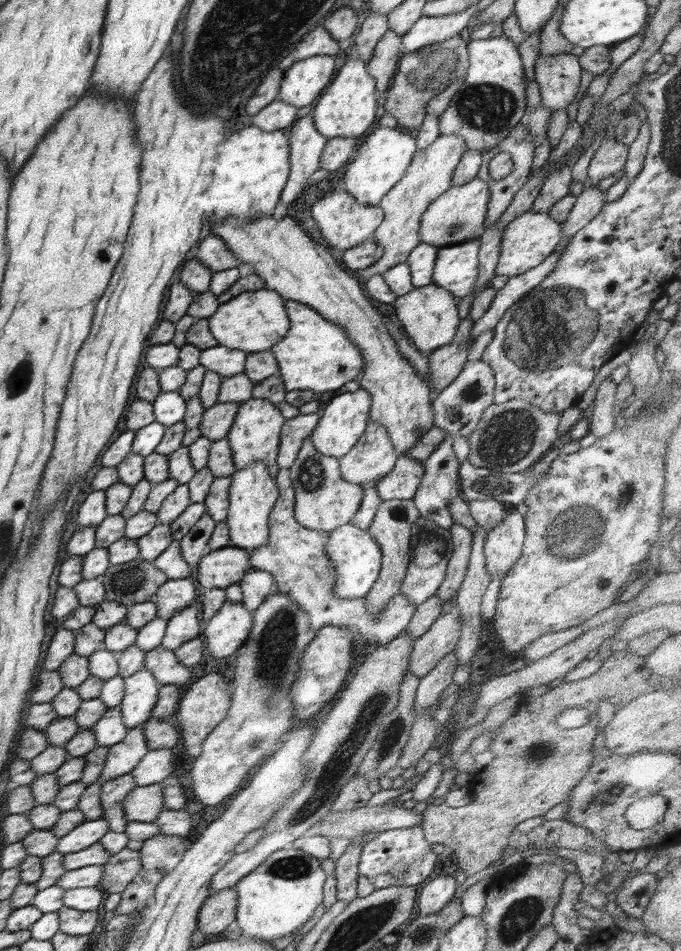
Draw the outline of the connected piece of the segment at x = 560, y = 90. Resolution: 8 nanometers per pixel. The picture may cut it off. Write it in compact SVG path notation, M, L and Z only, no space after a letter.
M572 53L540 55L536 59L534 78L539 84L543 103L549 111L567 107L580 90L582 65Z

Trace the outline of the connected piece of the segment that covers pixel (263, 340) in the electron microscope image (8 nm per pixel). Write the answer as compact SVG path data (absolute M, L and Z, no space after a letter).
M268 289L241 292L236 298L223 298L208 321L210 332L220 346L246 353L269 351L286 336L290 325L285 299Z

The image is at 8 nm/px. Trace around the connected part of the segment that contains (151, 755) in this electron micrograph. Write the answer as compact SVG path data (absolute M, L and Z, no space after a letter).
M170 749L150 750L132 770L136 786L161 783L174 772L174 756Z

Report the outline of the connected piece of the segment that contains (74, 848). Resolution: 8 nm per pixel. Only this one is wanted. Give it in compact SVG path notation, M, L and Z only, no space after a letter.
M105 818L84 821L66 836L59 838L56 851L63 855L80 852L99 842L108 831L108 821Z

